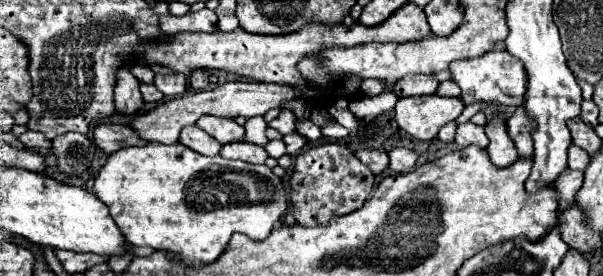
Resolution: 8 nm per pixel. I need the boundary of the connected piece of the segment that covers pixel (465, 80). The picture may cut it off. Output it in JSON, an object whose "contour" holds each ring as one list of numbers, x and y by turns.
{"contour":[[492,50,480,58,456,60,450,64,454,82,462,88,460,100,464,104,472,102,496,102,504,106,522,106,524,104,524,64,516,60,508,50]]}

